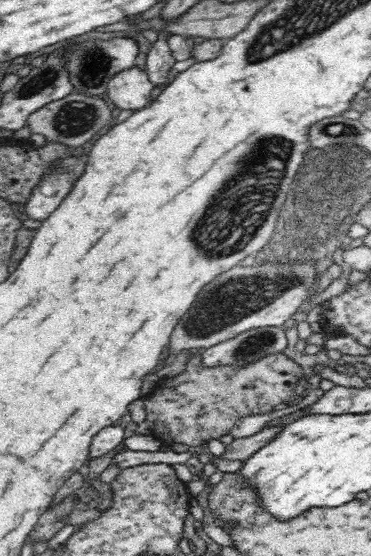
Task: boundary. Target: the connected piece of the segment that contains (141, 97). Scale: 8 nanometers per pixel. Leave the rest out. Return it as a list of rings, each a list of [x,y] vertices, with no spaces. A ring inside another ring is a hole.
[[[139,67],[118,72],[108,83],[106,95],[120,110],[138,111],[152,103],[153,84]]]

